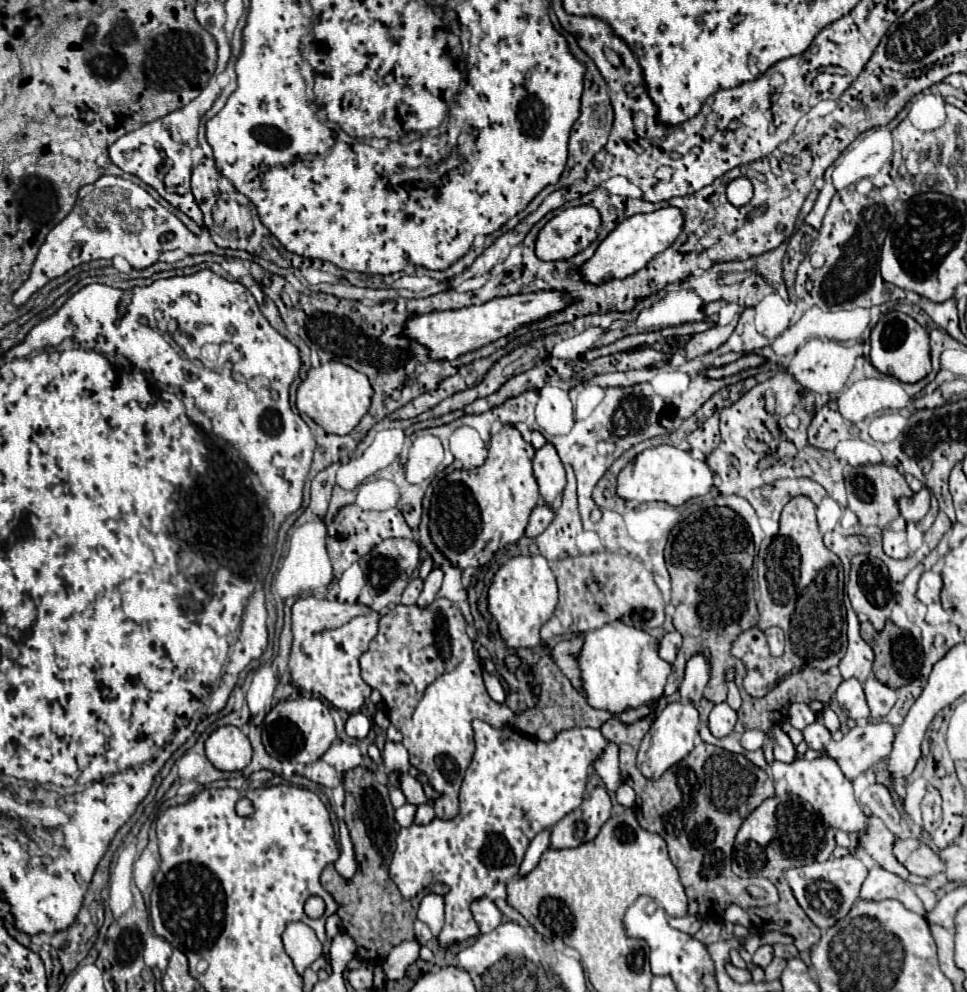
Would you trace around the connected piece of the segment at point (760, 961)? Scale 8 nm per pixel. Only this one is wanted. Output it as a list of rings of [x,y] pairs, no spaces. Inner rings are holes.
[[[761,945],[755,953],[753,953],[753,963],[759,965],[759,967],[767,967],[773,959],[773,947],[771,945]]]

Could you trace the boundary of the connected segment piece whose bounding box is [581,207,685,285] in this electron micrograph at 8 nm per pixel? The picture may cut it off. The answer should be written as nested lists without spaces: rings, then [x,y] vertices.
[[[663,207],[653,213],[641,213],[619,223],[597,247],[595,255],[581,267],[581,275],[585,281],[593,281],[595,285],[609,279],[625,279],[639,269],[643,269],[655,255],[663,253],[683,229],[683,213],[677,207]]]

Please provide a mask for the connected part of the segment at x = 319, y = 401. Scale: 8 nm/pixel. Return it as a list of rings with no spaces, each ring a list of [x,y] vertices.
[[[331,361],[331,363],[323,363],[319,367],[309,369],[305,381],[297,389],[297,409],[299,413],[309,415],[327,433],[347,435],[357,427],[357,423],[369,411],[371,395],[373,395],[373,389],[369,385],[367,375],[343,363]]]

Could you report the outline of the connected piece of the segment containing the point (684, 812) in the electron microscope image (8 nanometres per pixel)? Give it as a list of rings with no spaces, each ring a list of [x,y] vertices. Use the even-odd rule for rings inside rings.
[[[639,719],[633,725],[607,721],[601,727],[603,737],[619,747],[623,781],[637,793],[633,811],[639,825],[651,833],[659,833],[667,841],[669,857],[679,871],[687,897],[699,901],[699,915],[703,919],[721,919],[725,907],[731,903],[737,903],[743,909],[777,903],[777,889],[771,881],[767,881],[767,897],[755,899],[747,893],[749,881],[733,875],[731,871],[731,847],[741,823],[751,811],[755,811],[767,797],[775,793],[767,771],[753,765],[743,755],[699,743],[683,761],[661,775],[661,779],[651,781],[645,779],[635,765],[635,755],[647,731],[647,719]]]

